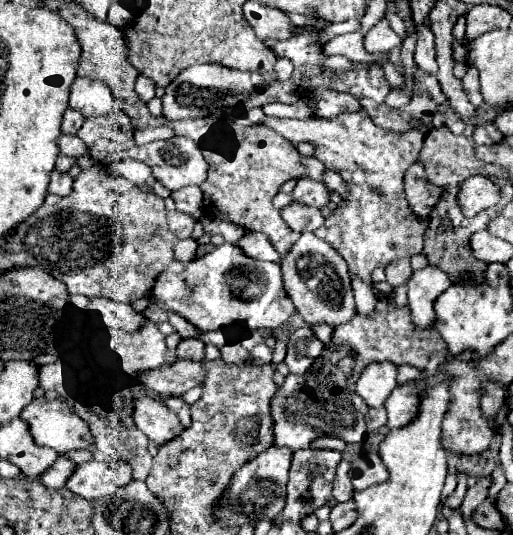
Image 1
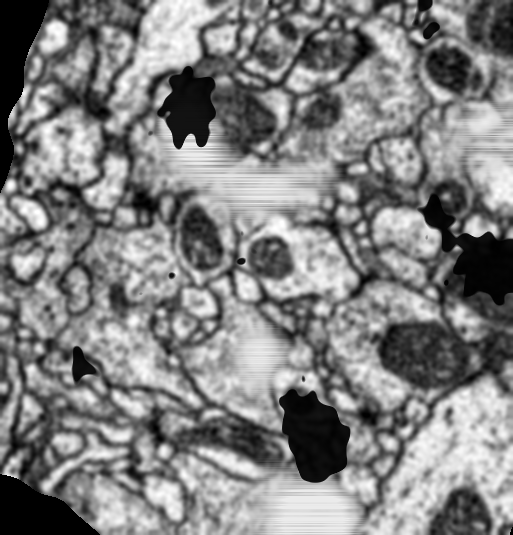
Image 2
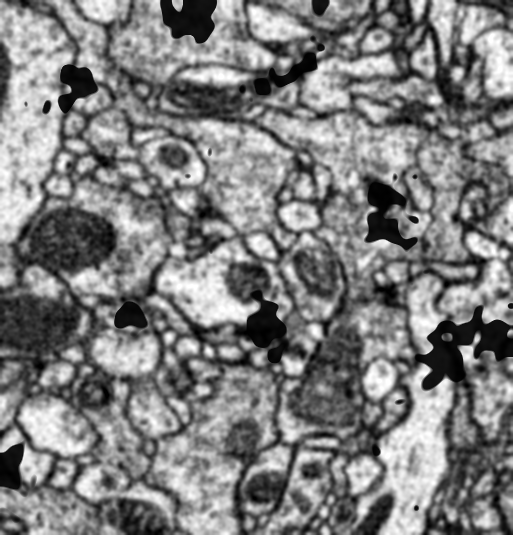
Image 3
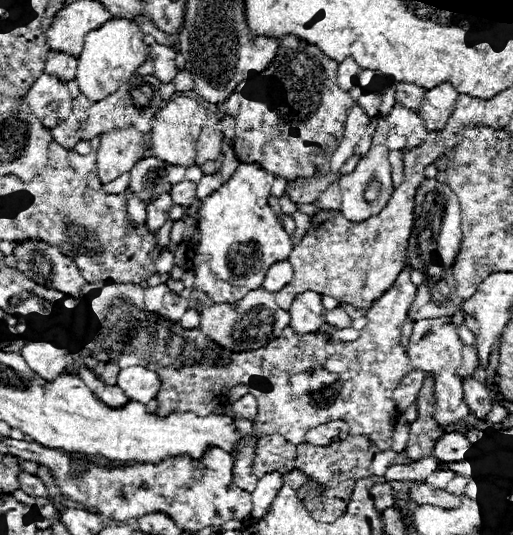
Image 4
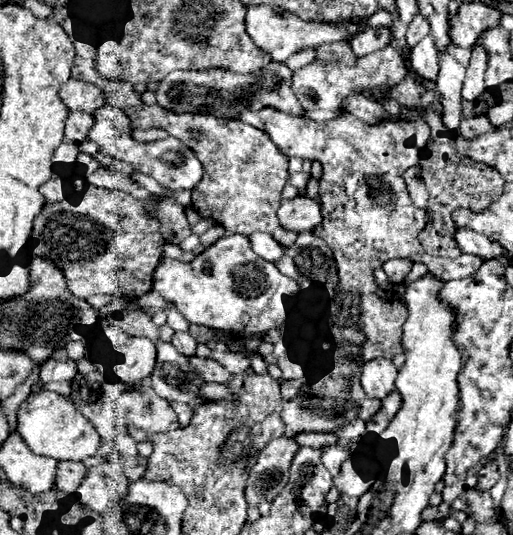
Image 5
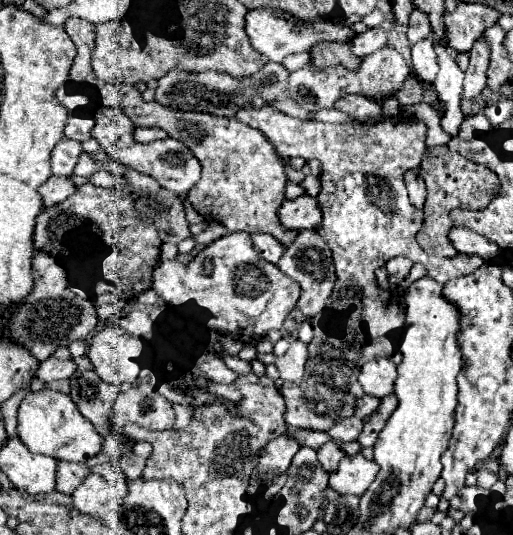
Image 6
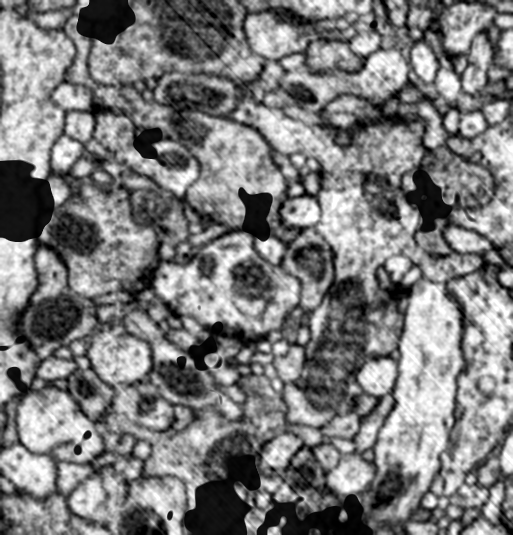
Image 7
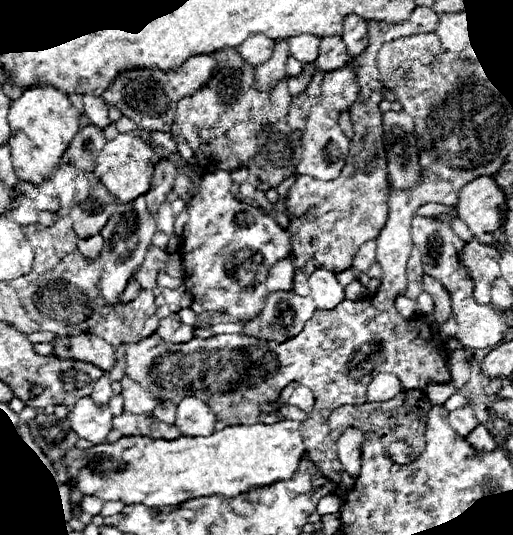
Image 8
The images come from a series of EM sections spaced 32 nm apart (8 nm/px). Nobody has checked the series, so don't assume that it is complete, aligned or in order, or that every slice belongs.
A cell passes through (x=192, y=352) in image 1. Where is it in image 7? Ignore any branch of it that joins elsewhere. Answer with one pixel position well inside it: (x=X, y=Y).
(x=184, y=341)

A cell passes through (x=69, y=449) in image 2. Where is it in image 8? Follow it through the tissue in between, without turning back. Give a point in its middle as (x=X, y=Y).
(x=502, y=295)

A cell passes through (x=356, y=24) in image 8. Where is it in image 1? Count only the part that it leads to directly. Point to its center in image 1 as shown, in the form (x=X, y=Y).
(x=93, y=98)

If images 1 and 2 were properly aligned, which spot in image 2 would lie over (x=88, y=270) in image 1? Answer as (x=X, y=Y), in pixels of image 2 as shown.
(x=417, y=320)

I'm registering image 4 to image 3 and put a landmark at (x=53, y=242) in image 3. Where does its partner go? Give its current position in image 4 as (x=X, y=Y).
(x=294, y=66)

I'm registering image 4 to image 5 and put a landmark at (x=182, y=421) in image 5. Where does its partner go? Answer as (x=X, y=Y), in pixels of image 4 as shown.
(x=107, y=184)

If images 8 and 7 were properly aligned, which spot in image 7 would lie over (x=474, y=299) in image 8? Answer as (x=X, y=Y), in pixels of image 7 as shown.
(x=358, y=72)

